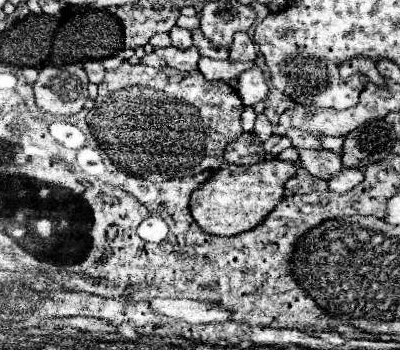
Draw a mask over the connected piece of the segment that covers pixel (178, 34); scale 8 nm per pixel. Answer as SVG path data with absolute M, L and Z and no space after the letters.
M175 26L175 28L169 32L169 36L171 36L171 46L175 46L175 48L179 48L179 50L187 50L187 48L193 46L191 32L187 32L187 30L179 28L179 26Z

